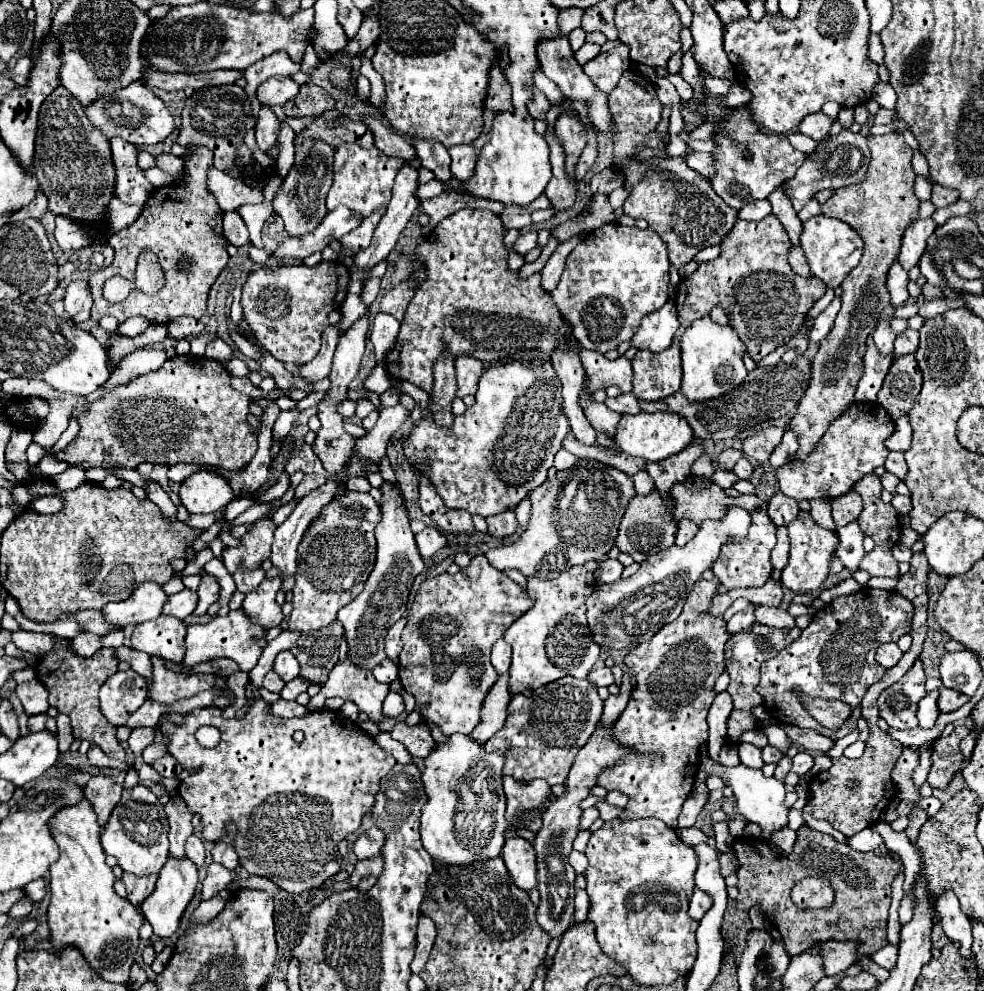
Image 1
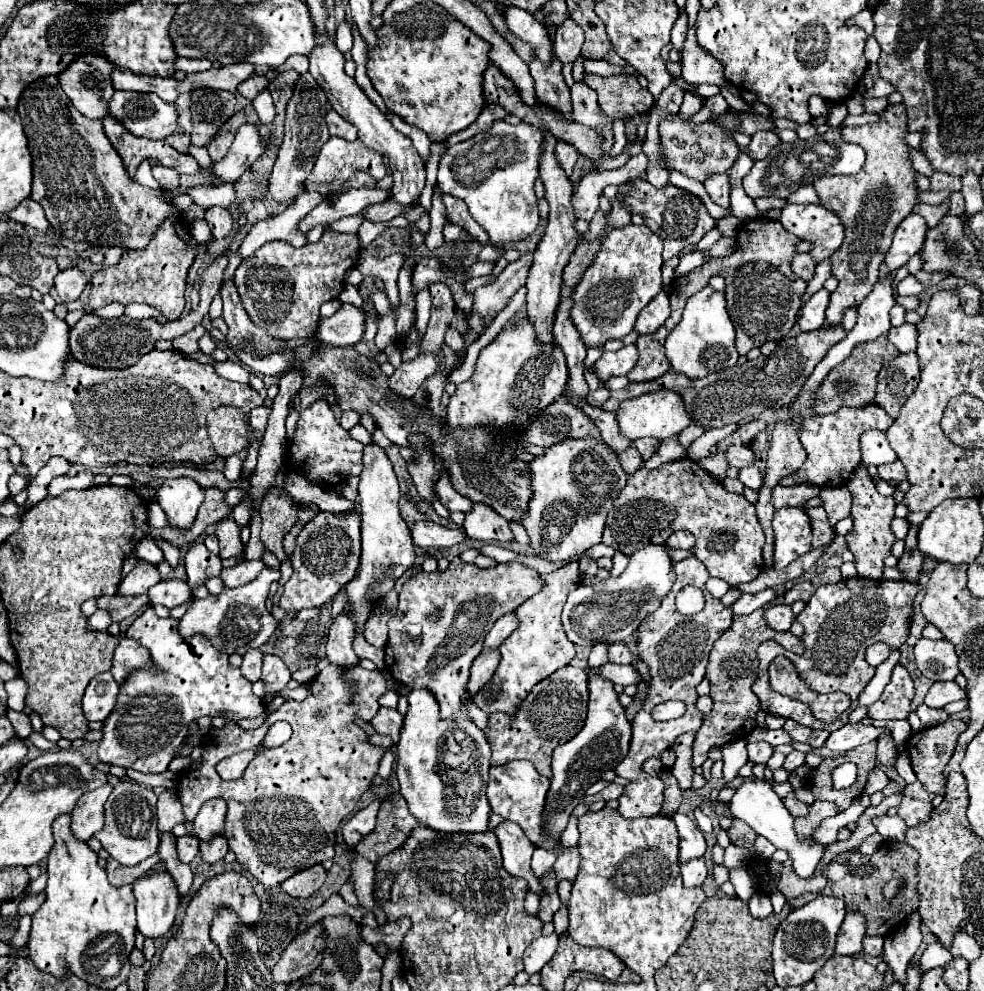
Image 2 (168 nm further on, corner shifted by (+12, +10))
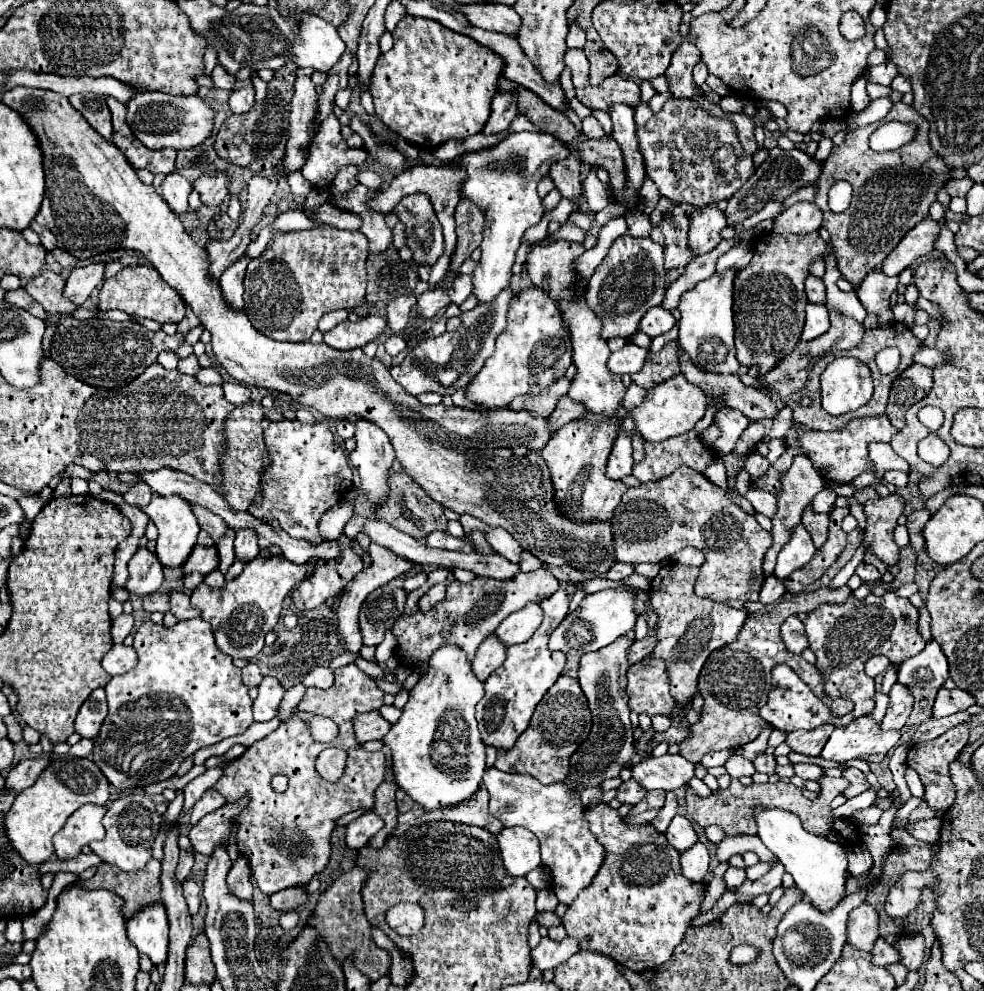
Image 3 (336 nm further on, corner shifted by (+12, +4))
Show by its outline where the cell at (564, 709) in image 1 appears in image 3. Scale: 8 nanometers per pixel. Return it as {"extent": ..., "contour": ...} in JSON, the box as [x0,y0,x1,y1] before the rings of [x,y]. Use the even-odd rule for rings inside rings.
{"extent":[495,675,591,785],"contour":[[[561,675],[545,693],[545,699],[541,699],[541,703],[537,705],[529,729],[521,733],[521,739],[517,739],[513,751],[497,753],[495,767],[505,773],[533,775],[543,785],[565,781],[565,777],[569,775],[569,757],[587,739],[591,725],[591,711],[577,679]]]}

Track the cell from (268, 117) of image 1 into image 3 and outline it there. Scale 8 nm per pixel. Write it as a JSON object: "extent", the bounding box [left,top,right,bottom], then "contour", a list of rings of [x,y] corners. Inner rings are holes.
{"extent":[193,173,229,207],"contour":[[[207,173],[195,181],[193,189],[199,191],[203,205],[217,207],[229,195],[229,183],[225,173]]]}

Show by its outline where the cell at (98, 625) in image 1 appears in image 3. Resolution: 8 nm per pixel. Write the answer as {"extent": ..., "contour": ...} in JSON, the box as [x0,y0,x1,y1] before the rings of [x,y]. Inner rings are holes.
{"extent":[143,593,169,613],"contour":[[[151,593],[143,599],[143,609],[153,613],[153,611],[161,611],[161,613],[167,613],[169,611],[169,597],[167,595],[161,595],[161,593]]]}

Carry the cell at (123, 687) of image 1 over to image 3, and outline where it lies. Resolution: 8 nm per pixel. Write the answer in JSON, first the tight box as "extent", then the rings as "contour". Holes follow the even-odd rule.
{"extent":[75,689,107,739],"contour":[[[95,689],[89,699],[81,705],[77,717],[75,717],[75,733],[79,733],[81,737],[93,739],[99,729],[101,723],[107,715],[107,697],[103,689]]]}

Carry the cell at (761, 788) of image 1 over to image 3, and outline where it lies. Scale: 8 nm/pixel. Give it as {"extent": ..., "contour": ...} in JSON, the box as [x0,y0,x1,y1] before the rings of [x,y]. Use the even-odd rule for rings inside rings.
{"extent":[755,809,847,913],"contour":[[[757,809],[755,819],[761,841],[769,851],[777,855],[777,859],[785,865],[785,871],[793,875],[795,885],[805,893],[811,905],[821,913],[831,911],[845,897],[847,849],[839,843],[827,841],[805,831],[797,815],[783,809]]]}

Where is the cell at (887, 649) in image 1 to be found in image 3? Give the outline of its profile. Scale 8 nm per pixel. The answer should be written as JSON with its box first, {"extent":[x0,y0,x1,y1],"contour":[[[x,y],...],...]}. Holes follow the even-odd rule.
{"extent":[865,657,891,677],"contour":[[[871,657],[869,661],[867,661],[867,665],[865,665],[865,673],[869,675],[869,677],[877,677],[877,675],[881,675],[881,673],[885,673],[887,671],[887,667],[891,665],[891,661],[887,659],[887,657]]]}

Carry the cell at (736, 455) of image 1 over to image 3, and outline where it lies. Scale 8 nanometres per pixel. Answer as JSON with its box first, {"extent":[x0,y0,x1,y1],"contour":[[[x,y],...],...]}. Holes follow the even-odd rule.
{"extent":[745,453,771,479],"contour":[[[759,453],[751,455],[751,457],[745,461],[745,469],[751,473],[751,477],[753,477],[753,479],[757,479],[757,477],[765,475],[765,471],[767,471],[769,467],[771,467],[771,463],[767,461],[767,457],[761,457]]]}

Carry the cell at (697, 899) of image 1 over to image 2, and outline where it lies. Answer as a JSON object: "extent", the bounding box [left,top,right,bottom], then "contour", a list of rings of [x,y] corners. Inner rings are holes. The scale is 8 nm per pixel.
{"extent":[681,859,707,887],"contour":[[[705,859],[703,861],[689,861],[689,865],[681,865],[681,877],[683,877],[683,885],[689,887],[701,887],[705,877],[707,877],[707,867],[705,867]]]}

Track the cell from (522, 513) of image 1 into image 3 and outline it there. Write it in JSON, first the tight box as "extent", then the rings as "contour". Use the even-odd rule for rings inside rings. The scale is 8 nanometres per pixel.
{"extent":[519,551,541,571],"contour":[[[523,551],[521,553],[521,563],[519,563],[519,567],[521,567],[521,571],[533,571],[533,569],[539,569],[541,567],[541,561],[535,557],[535,555],[531,555],[529,551]]]}

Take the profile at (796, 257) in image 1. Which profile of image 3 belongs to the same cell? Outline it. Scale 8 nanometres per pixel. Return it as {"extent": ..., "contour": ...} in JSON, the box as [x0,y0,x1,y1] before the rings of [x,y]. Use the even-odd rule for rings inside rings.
{"extent":[805,275,825,303],"contour":[[[809,275],[805,281],[805,291],[807,291],[809,303],[825,303],[825,285],[819,277]]]}

